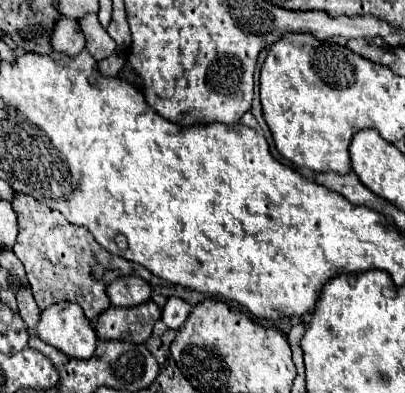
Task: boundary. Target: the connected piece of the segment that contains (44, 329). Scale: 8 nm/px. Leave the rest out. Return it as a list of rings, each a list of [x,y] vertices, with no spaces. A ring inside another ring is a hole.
[[[69,301],[41,311],[37,333],[47,345],[75,359],[89,359],[97,347],[97,335],[83,315],[83,309]]]

